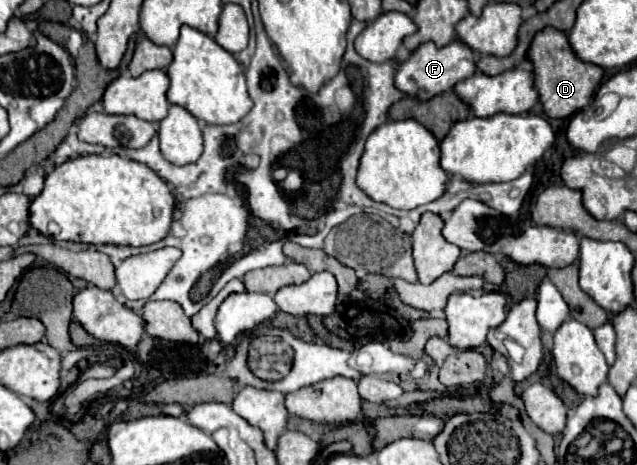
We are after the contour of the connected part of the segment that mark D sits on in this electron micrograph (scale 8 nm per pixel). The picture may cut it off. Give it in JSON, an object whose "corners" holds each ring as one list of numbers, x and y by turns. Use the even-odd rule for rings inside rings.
{"corners":[[556,28,540,30,534,36,526,58,534,66,534,70,532,70,534,86,538,90,540,102,542,102,542,94,544,94,542,106,544,106,546,116,550,116,550,118,568,118,574,112,578,112,580,108,584,108,592,100,594,90,602,80,602,68,578,60,570,48,566,34]]}

